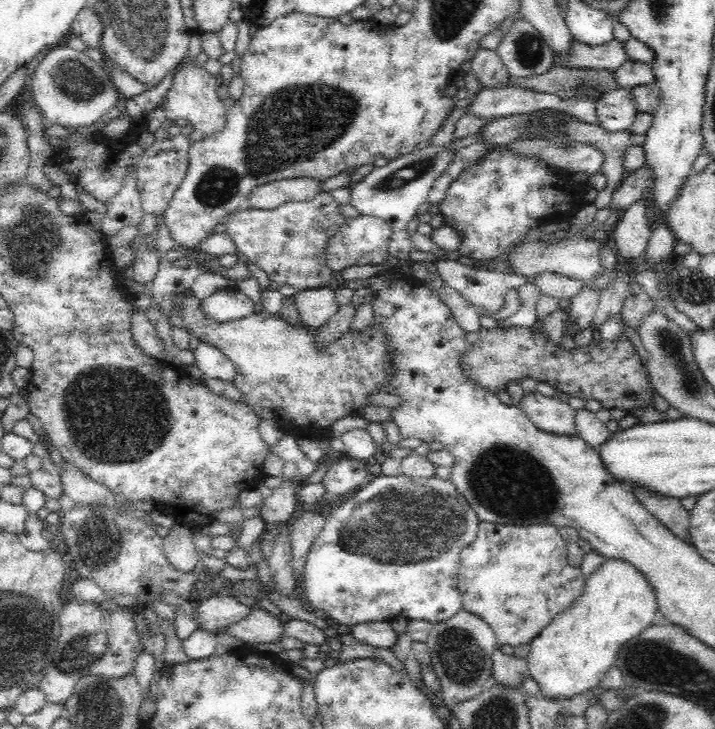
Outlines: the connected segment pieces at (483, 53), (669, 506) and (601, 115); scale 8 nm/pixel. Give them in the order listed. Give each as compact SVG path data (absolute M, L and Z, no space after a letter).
M479 48L470 63L470 74L478 79L483 88L492 89L507 84L509 72L496 51Z
M633 488L632 492L639 503L653 514L666 528L676 533L680 539L689 542L689 511L684 508L680 499L668 496L654 495L641 488Z
M620 87L604 93L595 101L595 105L598 117L597 125L606 132L627 130L639 113L628 89Z

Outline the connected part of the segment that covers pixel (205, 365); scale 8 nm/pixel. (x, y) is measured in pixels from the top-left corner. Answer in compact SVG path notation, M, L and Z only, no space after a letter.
M200 342L194 350L195 363L208 379L231 382L235 377L233 362L214 343Z

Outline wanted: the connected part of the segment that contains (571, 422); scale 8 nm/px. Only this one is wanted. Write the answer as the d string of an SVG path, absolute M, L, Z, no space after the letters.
M534 391L522 397L519 407L538 429L557 436L577 436L576 411L557 396L544 396Z

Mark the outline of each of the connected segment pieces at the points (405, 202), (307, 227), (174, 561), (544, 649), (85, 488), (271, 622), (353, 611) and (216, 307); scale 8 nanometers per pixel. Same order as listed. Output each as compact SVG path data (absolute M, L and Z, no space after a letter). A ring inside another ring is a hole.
M426 146L420 150L400 156L391 160L382 168L370 167L356 178L355 186L350 189L350 204L360 211L360 215L374 216L385 221L391 227L391 240L389 241L388 254L400 260L409 259L410 241L412 232L407 225L416 217L417 209L427 202L427 196L436 181L436 178L446 171L452 163L457 151L447 146Z
M322 191L308 202L290 201L269 210L241 207L236 214L224 216L221 223L224 222L224 233L232 238L238 252L242 252L249 262L261 268L270 280L279 285L291 285L298 292L327 287L333 280L334 271L327 265L326 244L348 220L342 216L339 204L332 195Z
M175 521L168 529L168 534L163 538L163 549L168 562L180 572L193 571L200 561L198 548L192 542L194 532L187 524Z
M604 559L584 586L582 596L572 607L557 615L529 642L528 673L540 687L539 694L551 701L572 699L597 688L616 663L620 648L652 626L658 611L656 595L648 581L623 560Z
M63 459L60 470L63 494L71 498L76 505L115 504L114 494L103 484L92 480L82 473L80 468Z
M259 605L251 606L250 616L227 627L224 631L248 643L276 643L283 638L285 624Z
M403 473L396 476L380 474L376 477L372 477L372 482L370 482L370 484L366 482L366 486L360 488L358 492L354 490L354 494L352 494L346 502L342 502L342 504L338 504L334 510L330 510L330 516L326 516L325 519L326 526L321 528L320 534L309 548L302 576L304 595L318 614L323 615L325 618L334 619L339 625L346 625L351 628L364 622L390 622L397 617L405 617L408 621L426 620L431 622L434 626L437 623L452 619L452 616L455 616L457 612L463 609L463 600L458 584L460 568L459 554L464 546L472 544L472 541L476 538L481 520L474 512L474 509L470 507L470 503L456 490L450 478L443 480L436 477L436 475L430 478L410 478ZM410 564L414 564L412 570L406 568L406 566L410 566Z
M222 288L201 300L201 312L210 320L240 320L254 312L254 302L236 288Z

